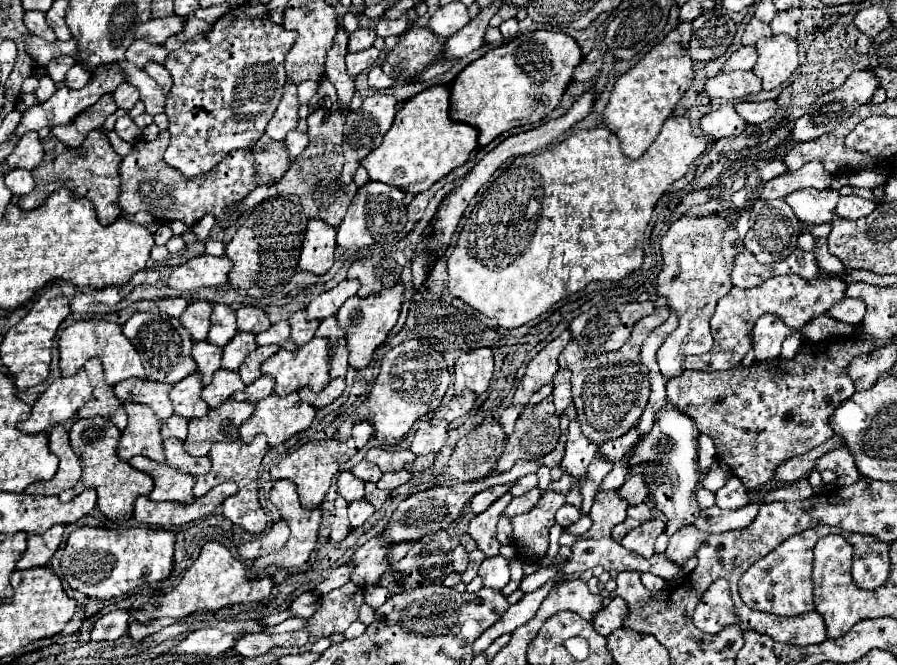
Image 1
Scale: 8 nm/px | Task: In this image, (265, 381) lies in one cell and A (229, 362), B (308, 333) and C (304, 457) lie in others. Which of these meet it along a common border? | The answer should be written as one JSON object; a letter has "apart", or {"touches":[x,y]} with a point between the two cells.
{"A":"apart","B":"apart","C":"apart"}

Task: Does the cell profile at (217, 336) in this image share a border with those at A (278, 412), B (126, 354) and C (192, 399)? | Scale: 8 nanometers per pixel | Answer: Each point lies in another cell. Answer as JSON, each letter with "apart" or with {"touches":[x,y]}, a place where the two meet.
{"A":"apart","B":"apart","C":"apart"}

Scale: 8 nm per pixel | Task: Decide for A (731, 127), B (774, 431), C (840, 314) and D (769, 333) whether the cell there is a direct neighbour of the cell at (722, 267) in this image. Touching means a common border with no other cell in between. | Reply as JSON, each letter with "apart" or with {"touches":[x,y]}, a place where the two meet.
{"A":"apart","B":{"touches":[676,377]},"C":"apart","D":"apart"}

